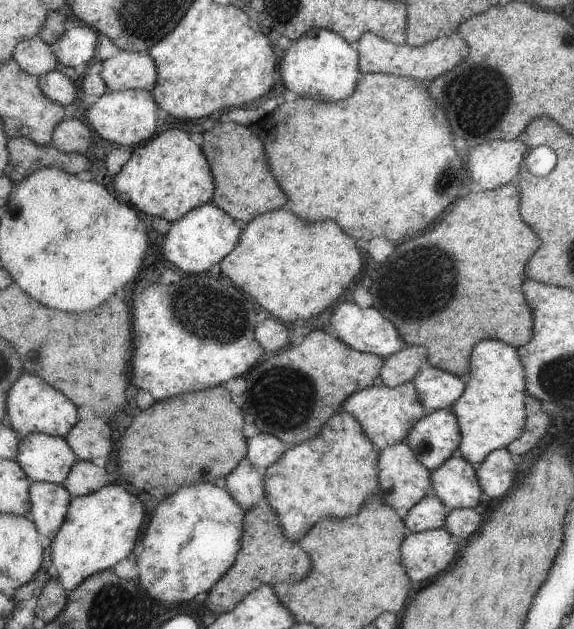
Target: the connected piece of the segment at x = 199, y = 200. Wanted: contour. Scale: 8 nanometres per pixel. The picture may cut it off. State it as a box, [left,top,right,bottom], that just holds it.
[115,129,216,223]

